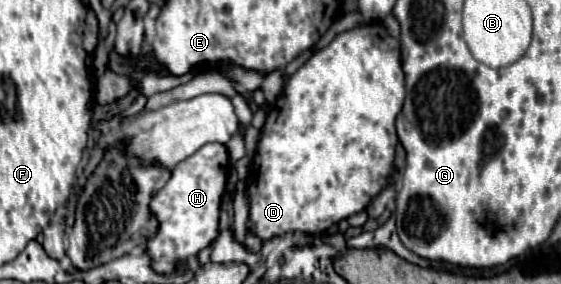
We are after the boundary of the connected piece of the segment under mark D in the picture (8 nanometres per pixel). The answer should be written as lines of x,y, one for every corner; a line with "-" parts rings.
358,25
332,39
286,79
284,93
268,109
258,151
252,161
252,175
246,179
250,199
248,225
260,239
286,231
324,233
340,219
346,219
370,205
388,185
394,169
396,115
404,103
404,71
400,63
400,41
384,25

